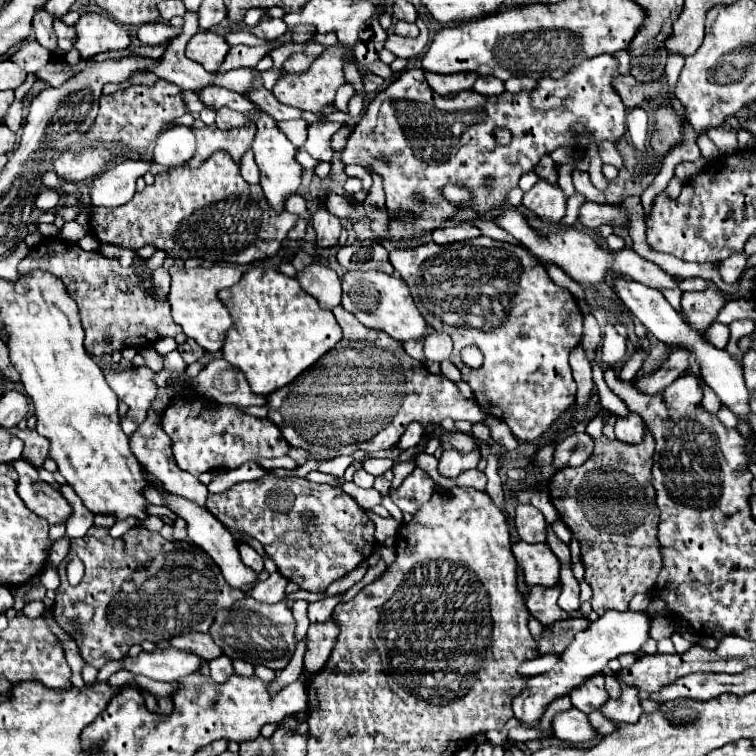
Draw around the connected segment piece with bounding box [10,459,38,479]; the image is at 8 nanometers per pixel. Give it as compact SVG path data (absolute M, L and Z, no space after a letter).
M18 459L18 461L10 461L10 467L18 473L18 475L30 475L32 479L38 479L38 473L36 473L36 469L32 467L32 465L28 465L28 463L24 463L22 459Z

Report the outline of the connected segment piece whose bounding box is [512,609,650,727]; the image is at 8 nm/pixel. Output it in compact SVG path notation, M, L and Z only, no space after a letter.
M630 609L604 613L594 623L590 623L590 627L586 631L582 631L582 633L578 633L574 637L574 641L562 653L560 663L552 671L536 675L536 677L532 677L528 681L528 687L512 703L514 715L520 721L524 721L526 725L534 727L540 721L546 705L552 699L556 699L560 695L568 695L584 679L588 679L594 673L600 673L602 667L610 659L616 659L622 653L636 653L648 639L650 639L650 617L648 617L648 613L644 613L644 611L630 611Z

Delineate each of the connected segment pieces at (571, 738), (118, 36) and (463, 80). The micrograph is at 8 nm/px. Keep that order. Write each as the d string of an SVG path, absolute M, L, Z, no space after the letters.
M576 707L556 715L552 719L552 727L554 727L554 735L560 741L566 741L572 745L588 743L588 741L598 737L598 733L592 729L592 725L588 721L588 715L576 711Z
M84 13L76 29L76 49L82 59L90 59L98 53L112 49L126 49L130 43L130 35L124 25L118 25L106 15L100 13Z
M426 73L428 85L438 95L450 95L450 93L460 93L460 91L472 89L472 85L474 85L476 79L478 79L478 73L454 73L454 75Z

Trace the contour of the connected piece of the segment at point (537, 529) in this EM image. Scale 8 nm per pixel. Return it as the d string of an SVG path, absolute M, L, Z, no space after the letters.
M518 505L514 525L518 535L526 543L544 543L546 541L546 519L532 505Z

